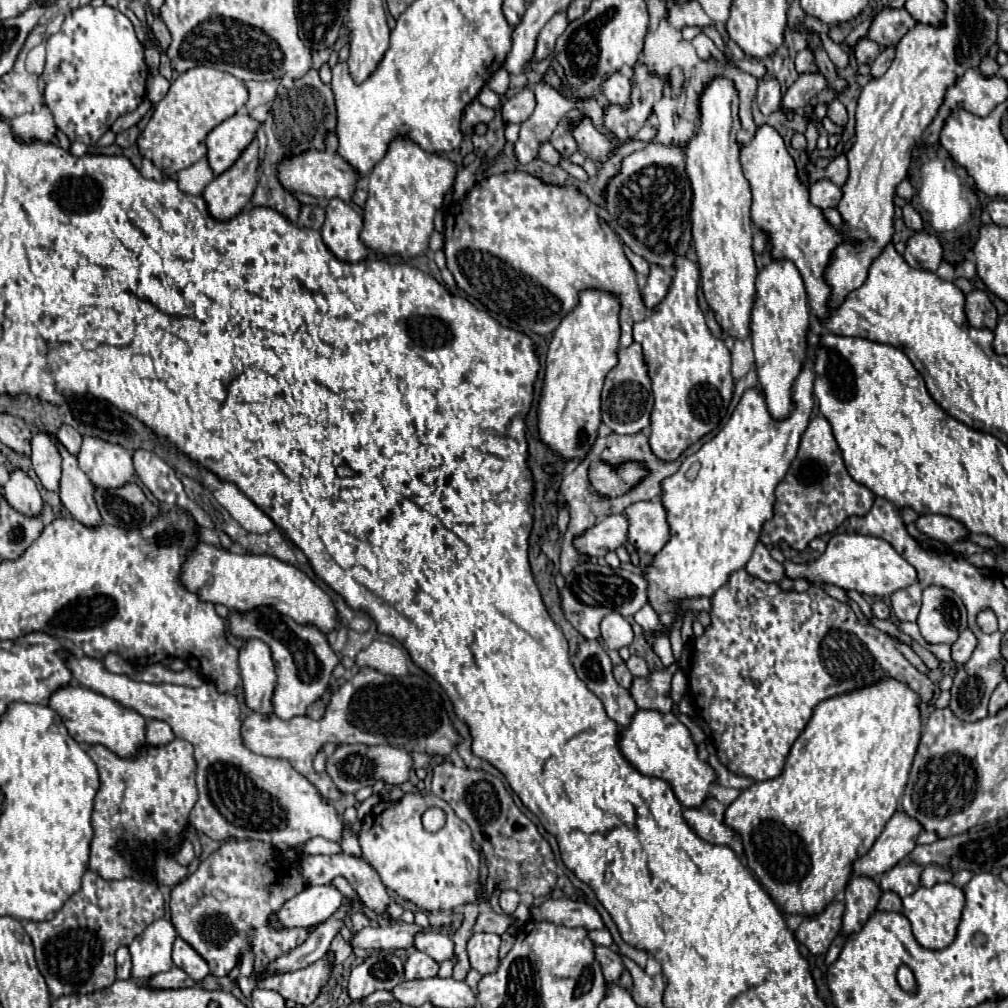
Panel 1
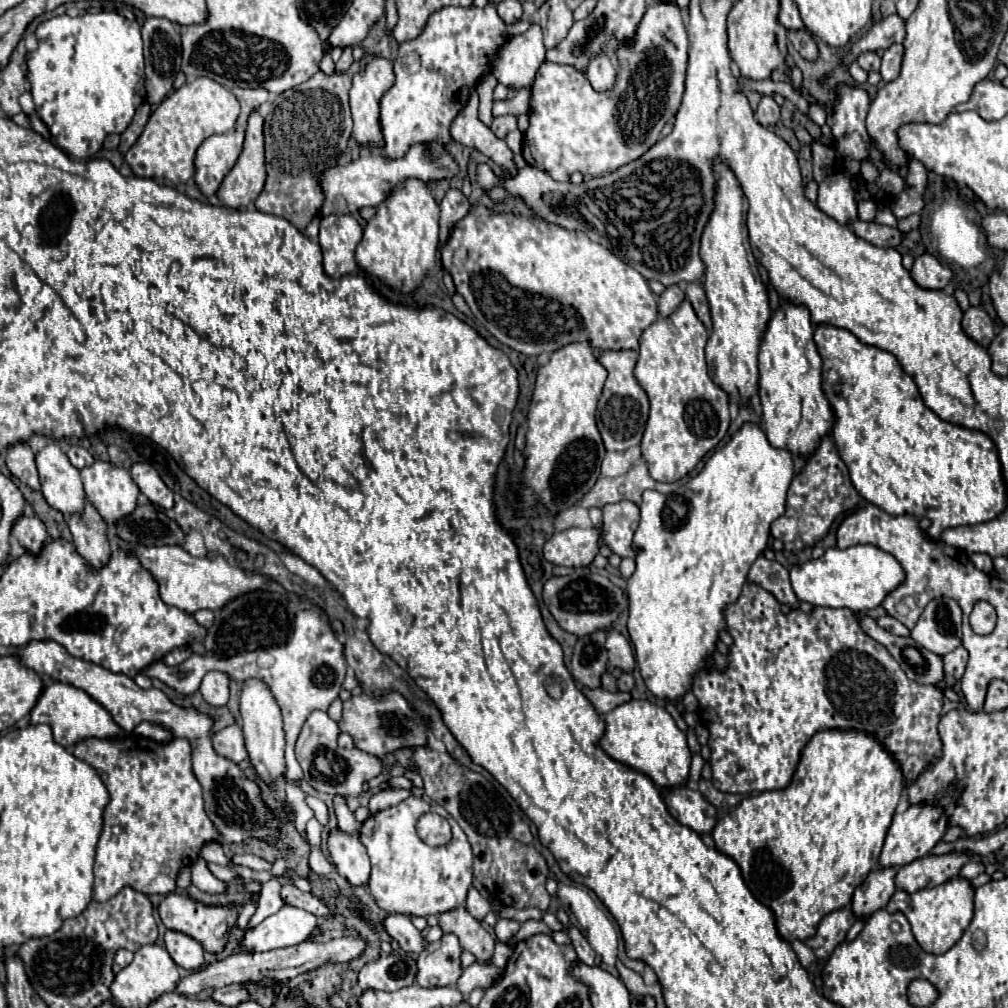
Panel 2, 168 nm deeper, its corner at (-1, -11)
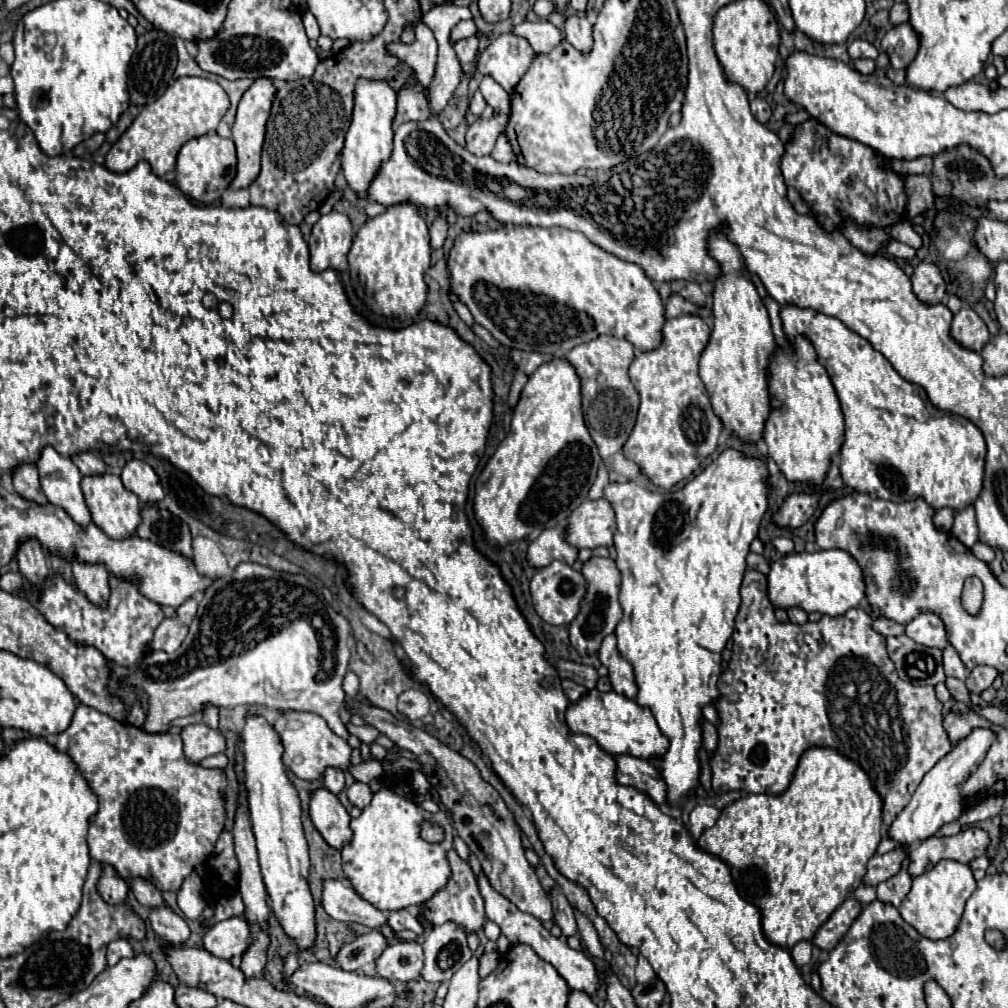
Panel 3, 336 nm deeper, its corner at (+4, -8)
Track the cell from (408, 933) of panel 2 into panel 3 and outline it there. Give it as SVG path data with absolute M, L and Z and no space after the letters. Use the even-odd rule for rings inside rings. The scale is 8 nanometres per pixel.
M345 880L323 882L323 908L331 918L341 922L359 922L369 928L381 928L387 922L387 916L357 896Z

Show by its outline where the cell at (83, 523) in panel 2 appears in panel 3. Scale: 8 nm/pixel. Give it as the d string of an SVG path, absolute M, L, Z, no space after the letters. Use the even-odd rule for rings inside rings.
M73 562L73 576L75 586L79 592L85 594L85 598L101 608L107 606L109 600L109 572L103 564L81 564Z

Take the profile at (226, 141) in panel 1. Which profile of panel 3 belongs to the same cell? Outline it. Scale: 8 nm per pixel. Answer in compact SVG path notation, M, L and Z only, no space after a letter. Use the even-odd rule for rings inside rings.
M215 132L193 138L185 142L179 150L175 164L175 184L177 188L191 200L201 204L211 204L221 198L221 194L229 188L237 172L237 156L235 144L229 138L221 138Z

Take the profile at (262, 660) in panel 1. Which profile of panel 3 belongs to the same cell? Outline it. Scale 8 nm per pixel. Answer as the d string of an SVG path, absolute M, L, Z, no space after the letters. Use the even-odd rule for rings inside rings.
M249 716L241 730L245 752L245 786L251 812L251 826L257 838L263 882L271 900L271 910L283 932L299 950L315 946L315 904L309 890L309 854L301 826L301 806L295 786L281 764L281 740L263 716Z

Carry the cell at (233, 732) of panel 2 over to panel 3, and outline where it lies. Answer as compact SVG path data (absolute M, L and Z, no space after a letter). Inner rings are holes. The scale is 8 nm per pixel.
M203 722L185 726L181 730L181 740L183 740L185 758L191 764L199 764L203 758L225 750L225 738L217 730L205 726Z

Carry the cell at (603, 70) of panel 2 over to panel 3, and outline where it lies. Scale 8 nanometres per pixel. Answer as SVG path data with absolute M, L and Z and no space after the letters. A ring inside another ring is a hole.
M565 16L565 40L569 40L577 50L589 52L593 38L591 38L591 22L585 16Z

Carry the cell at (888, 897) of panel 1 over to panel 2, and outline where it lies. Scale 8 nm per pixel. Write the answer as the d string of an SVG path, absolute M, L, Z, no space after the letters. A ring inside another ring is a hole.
M896 890L886 907L888 913L905 912L909 906L910 895L904 891Z

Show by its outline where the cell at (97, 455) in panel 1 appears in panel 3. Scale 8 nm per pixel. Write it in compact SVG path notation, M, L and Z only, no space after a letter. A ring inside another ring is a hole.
M103 474L103 476L85 476L81 482L83 494L85 494L85 502L91 510L91 518L93 524L99 526L109 538L113 540L123 540L135 534L137 526L141 524L141 510L139 510L139 500L137 496L133 496L133 492L129 492L123 484L119 476L113 474Z

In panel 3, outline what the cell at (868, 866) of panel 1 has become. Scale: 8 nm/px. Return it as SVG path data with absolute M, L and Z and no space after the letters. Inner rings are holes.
M973 728L969 736L961 738L951 752L947 752L921 780L919 788L915 790L911 802L903 808L903 812L895 818L895 822L889 828L889 838L897 842L921 842L929 836L933 836L943 824L955 820L959 814L963 814L963 796L961 796L961 786L963 782L977 770L977 766L983 762L989 746L995 740L995 732L991 728Z

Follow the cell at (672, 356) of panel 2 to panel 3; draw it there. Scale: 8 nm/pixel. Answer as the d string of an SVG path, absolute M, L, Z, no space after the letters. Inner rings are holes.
M687 314L687 316L671 318L663 326L661 346L651 352L637 352L633 364L629 366L629 378L641 396L641 406L637 412L635 428L623 446L623 456L635 462L641 468L641 472L659 488L671 488L677 482L691 476L717 448L717 438L723 426L719 418L713 414L707 390L697 374L699 356L707 346L709 336L711 330L699 316Z

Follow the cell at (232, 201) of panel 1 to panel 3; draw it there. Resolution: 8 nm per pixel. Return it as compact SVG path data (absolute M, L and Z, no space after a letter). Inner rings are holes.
M257 78L249 90L243 94L243 98L239 100L237 106L237 116L235 116L235 124L231 128L233 132L233 142L237 146L237 176L233 180L233 188L247 188L259 174L259 158L261 158L261 146L265 140L265 124L269 120L269 112L271 112L271 104L275 100L275 82L271 78Z

